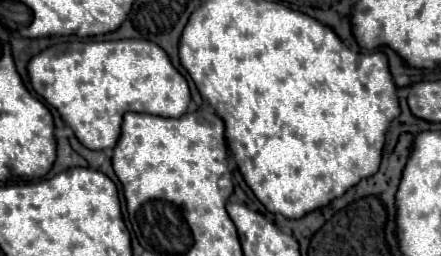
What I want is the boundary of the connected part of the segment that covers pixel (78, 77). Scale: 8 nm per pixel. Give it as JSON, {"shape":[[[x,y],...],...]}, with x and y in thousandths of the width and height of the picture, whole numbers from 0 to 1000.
{"shape":[[[272,152],[272,160],[159,160],[150,176],[122,176],[122,184],[109,184],[100,191],[95,207],[86,207],[82,223],[68,230],[63,246],[63,301],[68,301],[68,324],[73,324],[73,348],[95,379],[104,387],[104,402],[113,402],[118,418],[132,426],[136,457],[150,473],[150,488],[168,512],[168,527],[177,535],[177,551],[200,574],[200,582],[254,582],[272,535],[272,488],[277,488],[277,457],[281,441],[290,434],[308,434],[308,441],[349,441],[349,449],[367,449],[367,457],[408,457],[422,441],[422,418],[431,402],[431,348],[426,348],[426,324],[422,309],[390,262],[381,215],[349,168],[340,160],[317,160],[317,152]]]}

